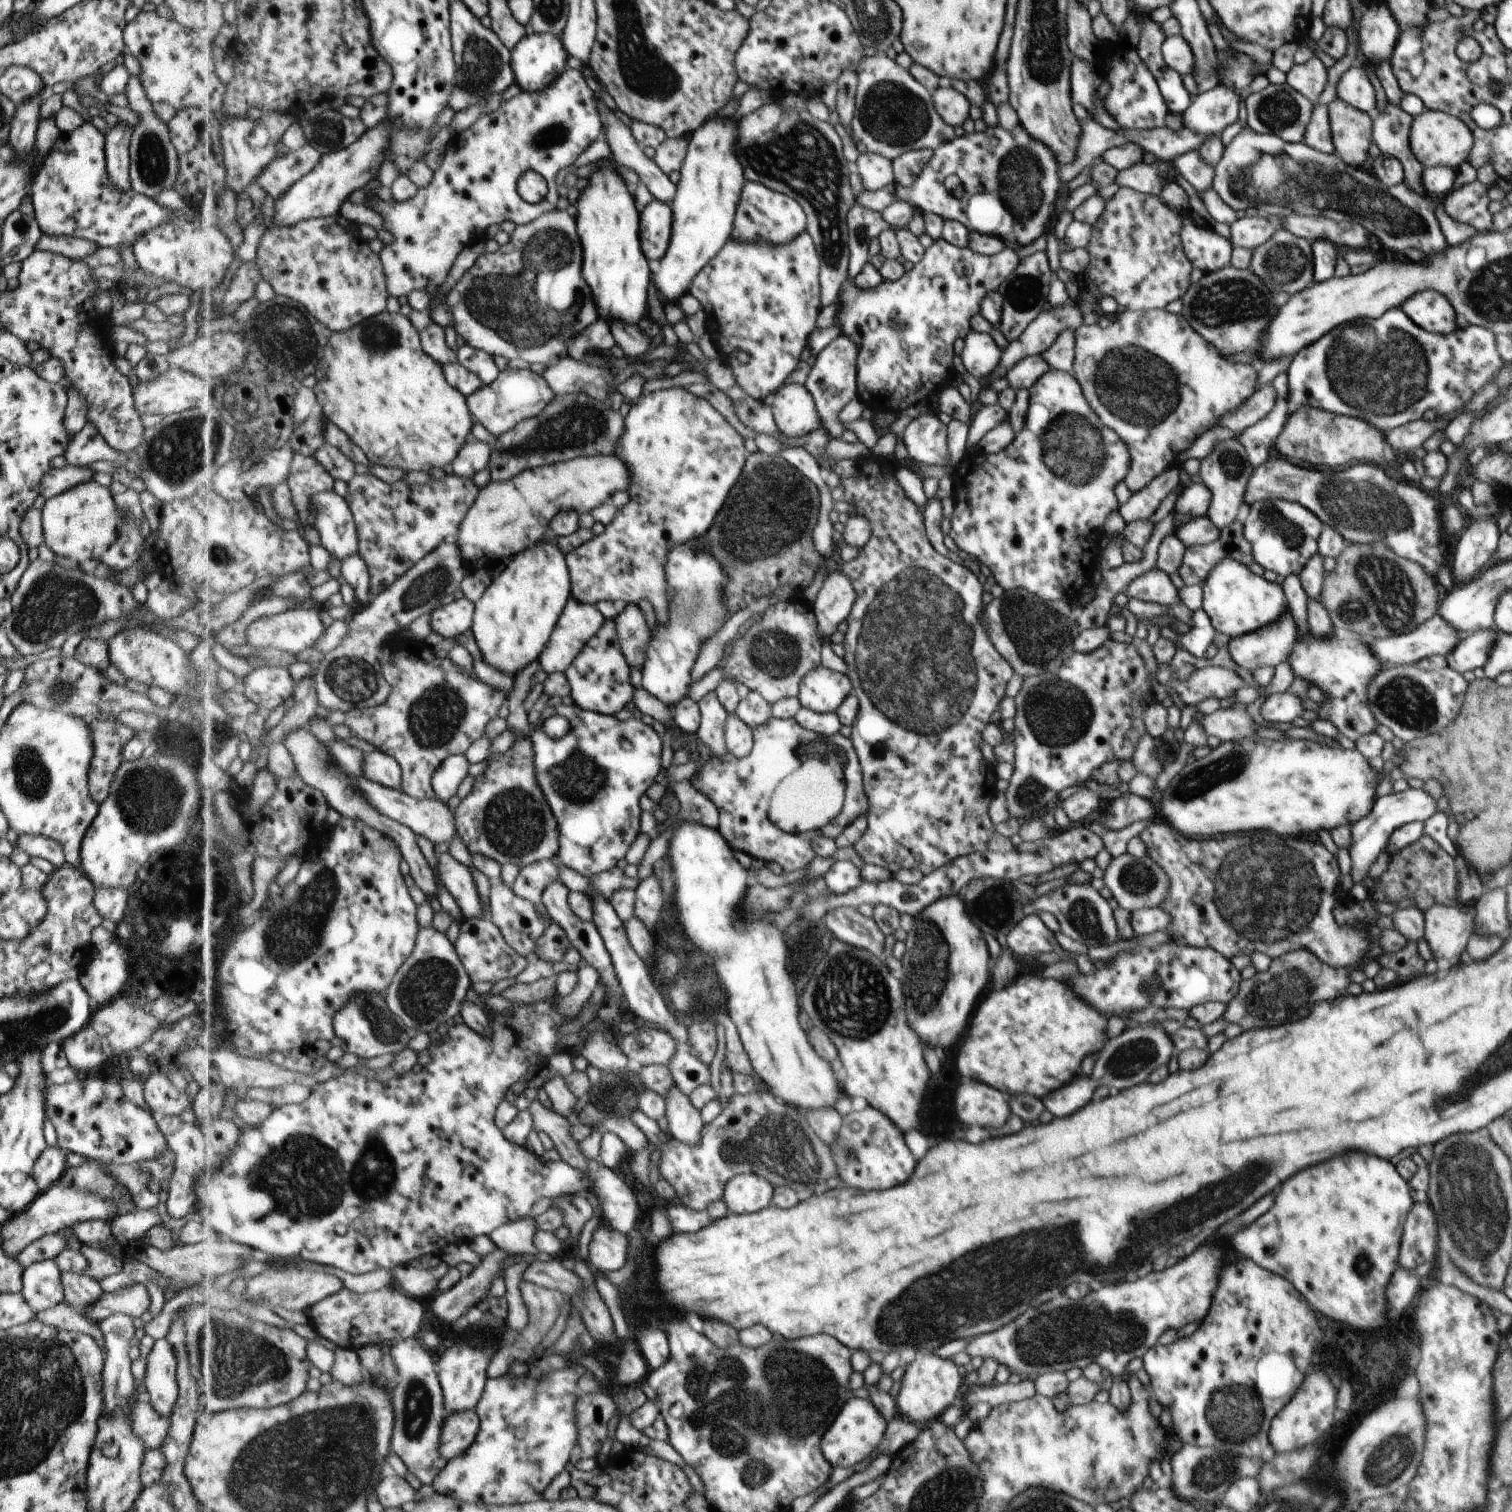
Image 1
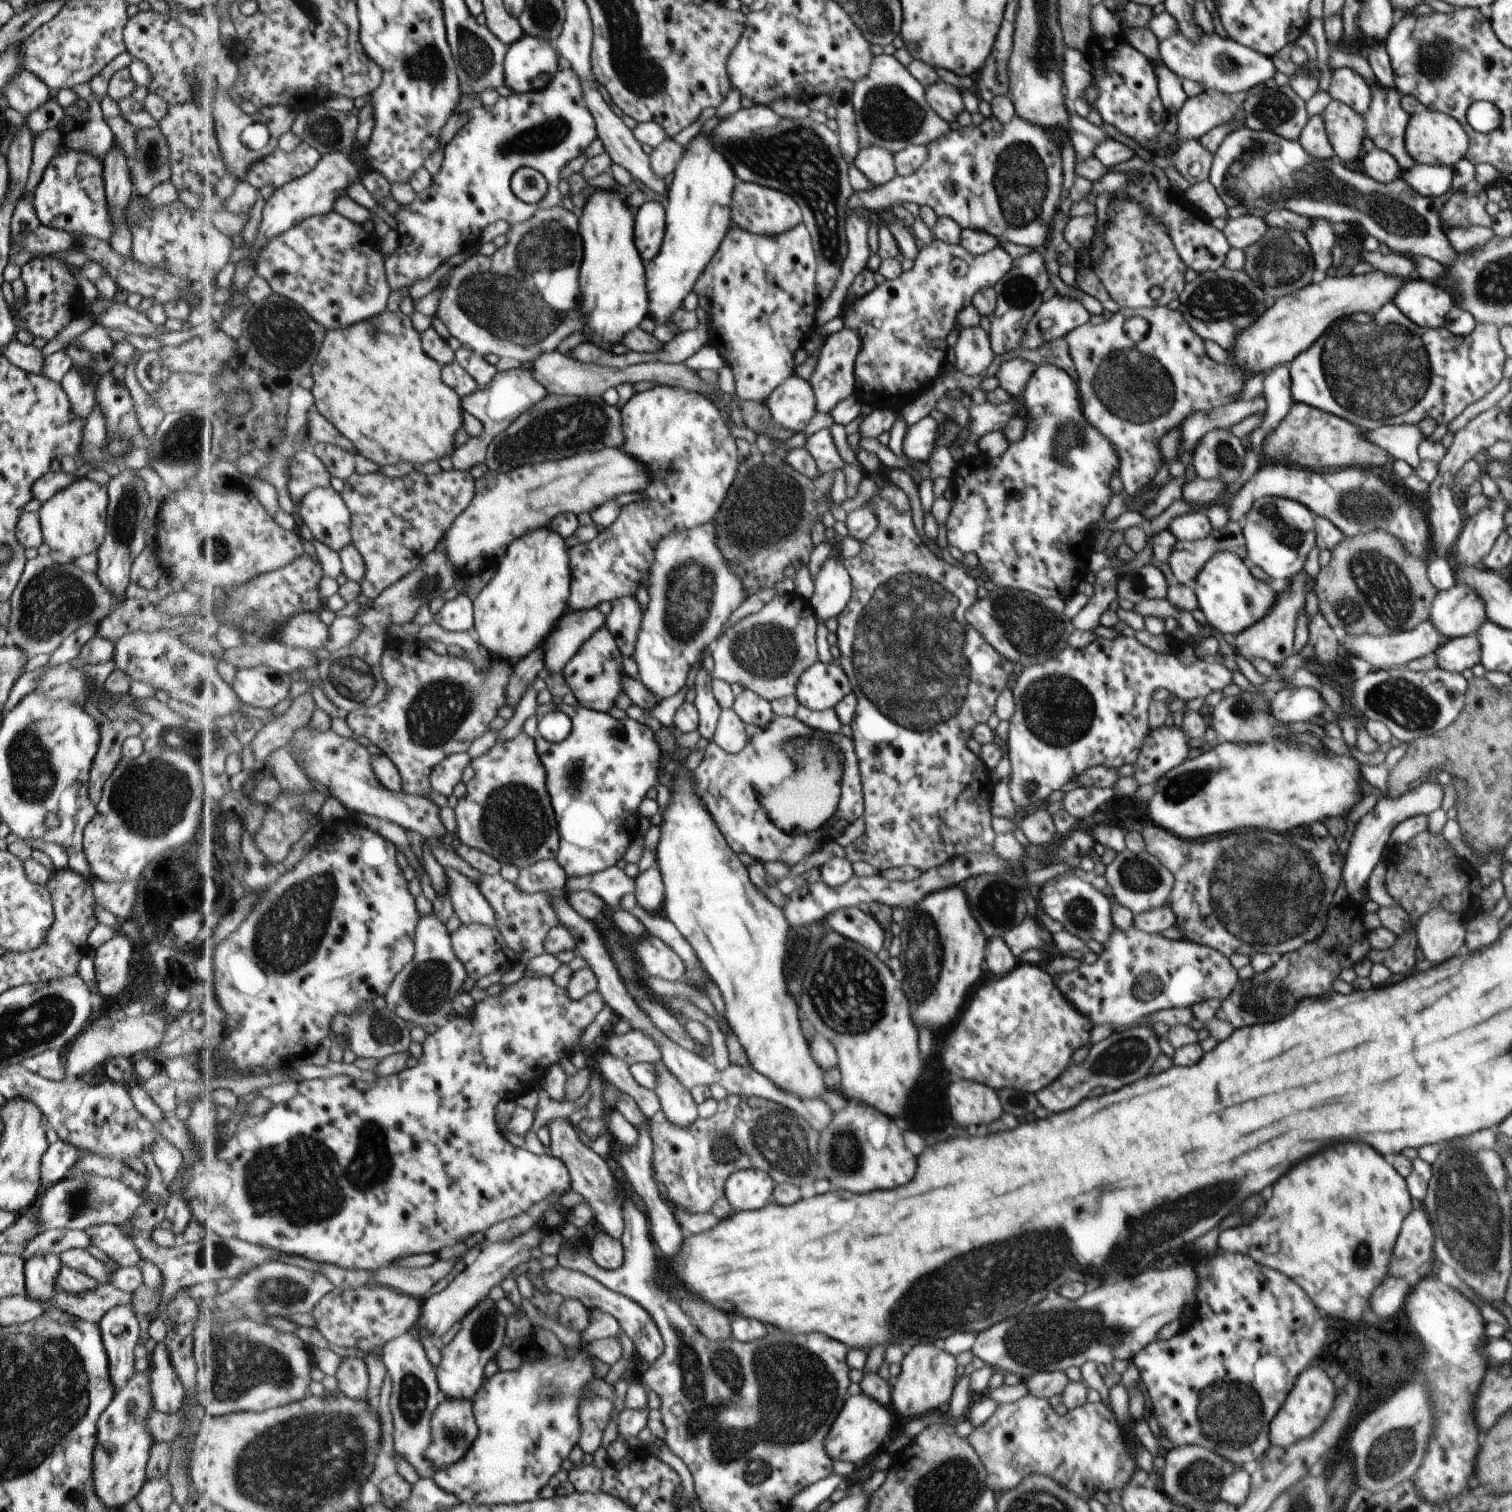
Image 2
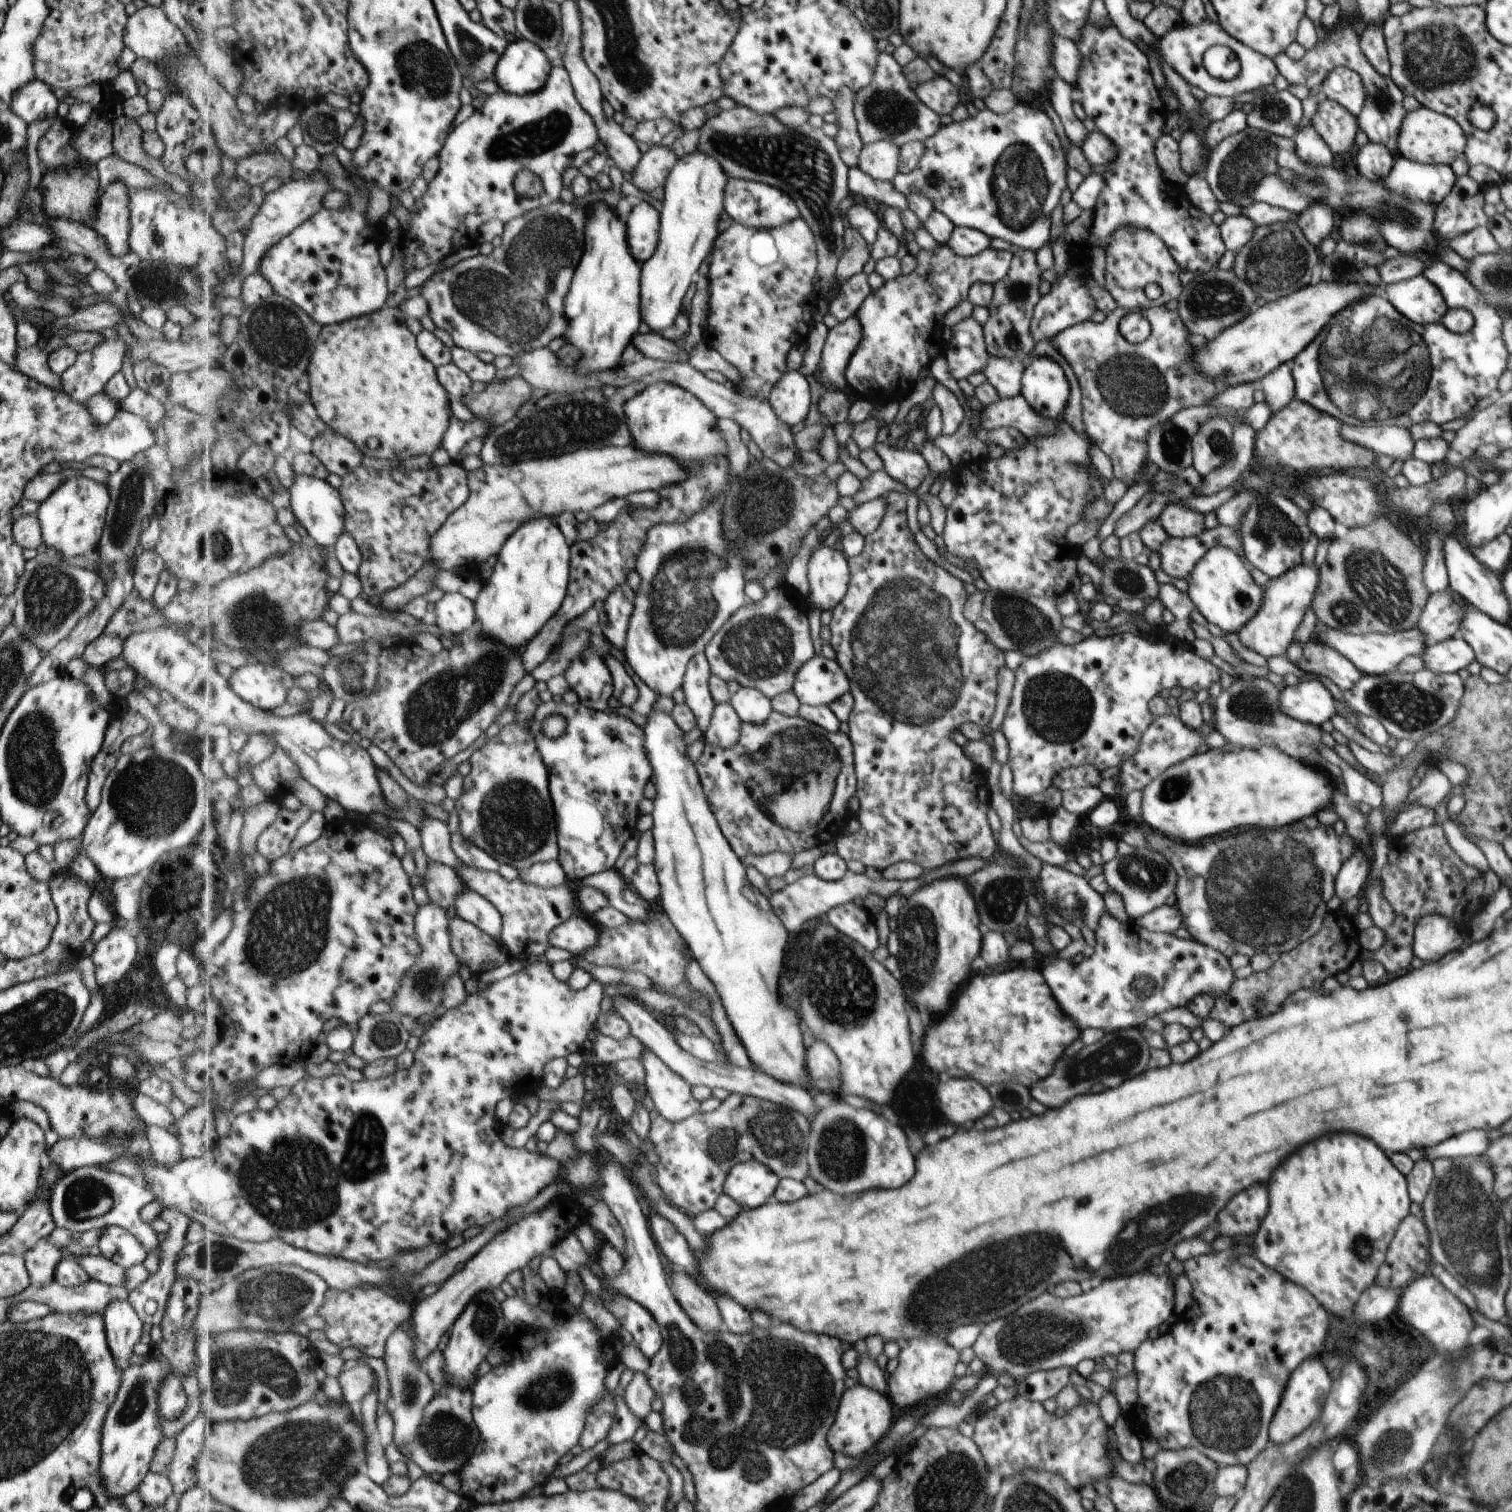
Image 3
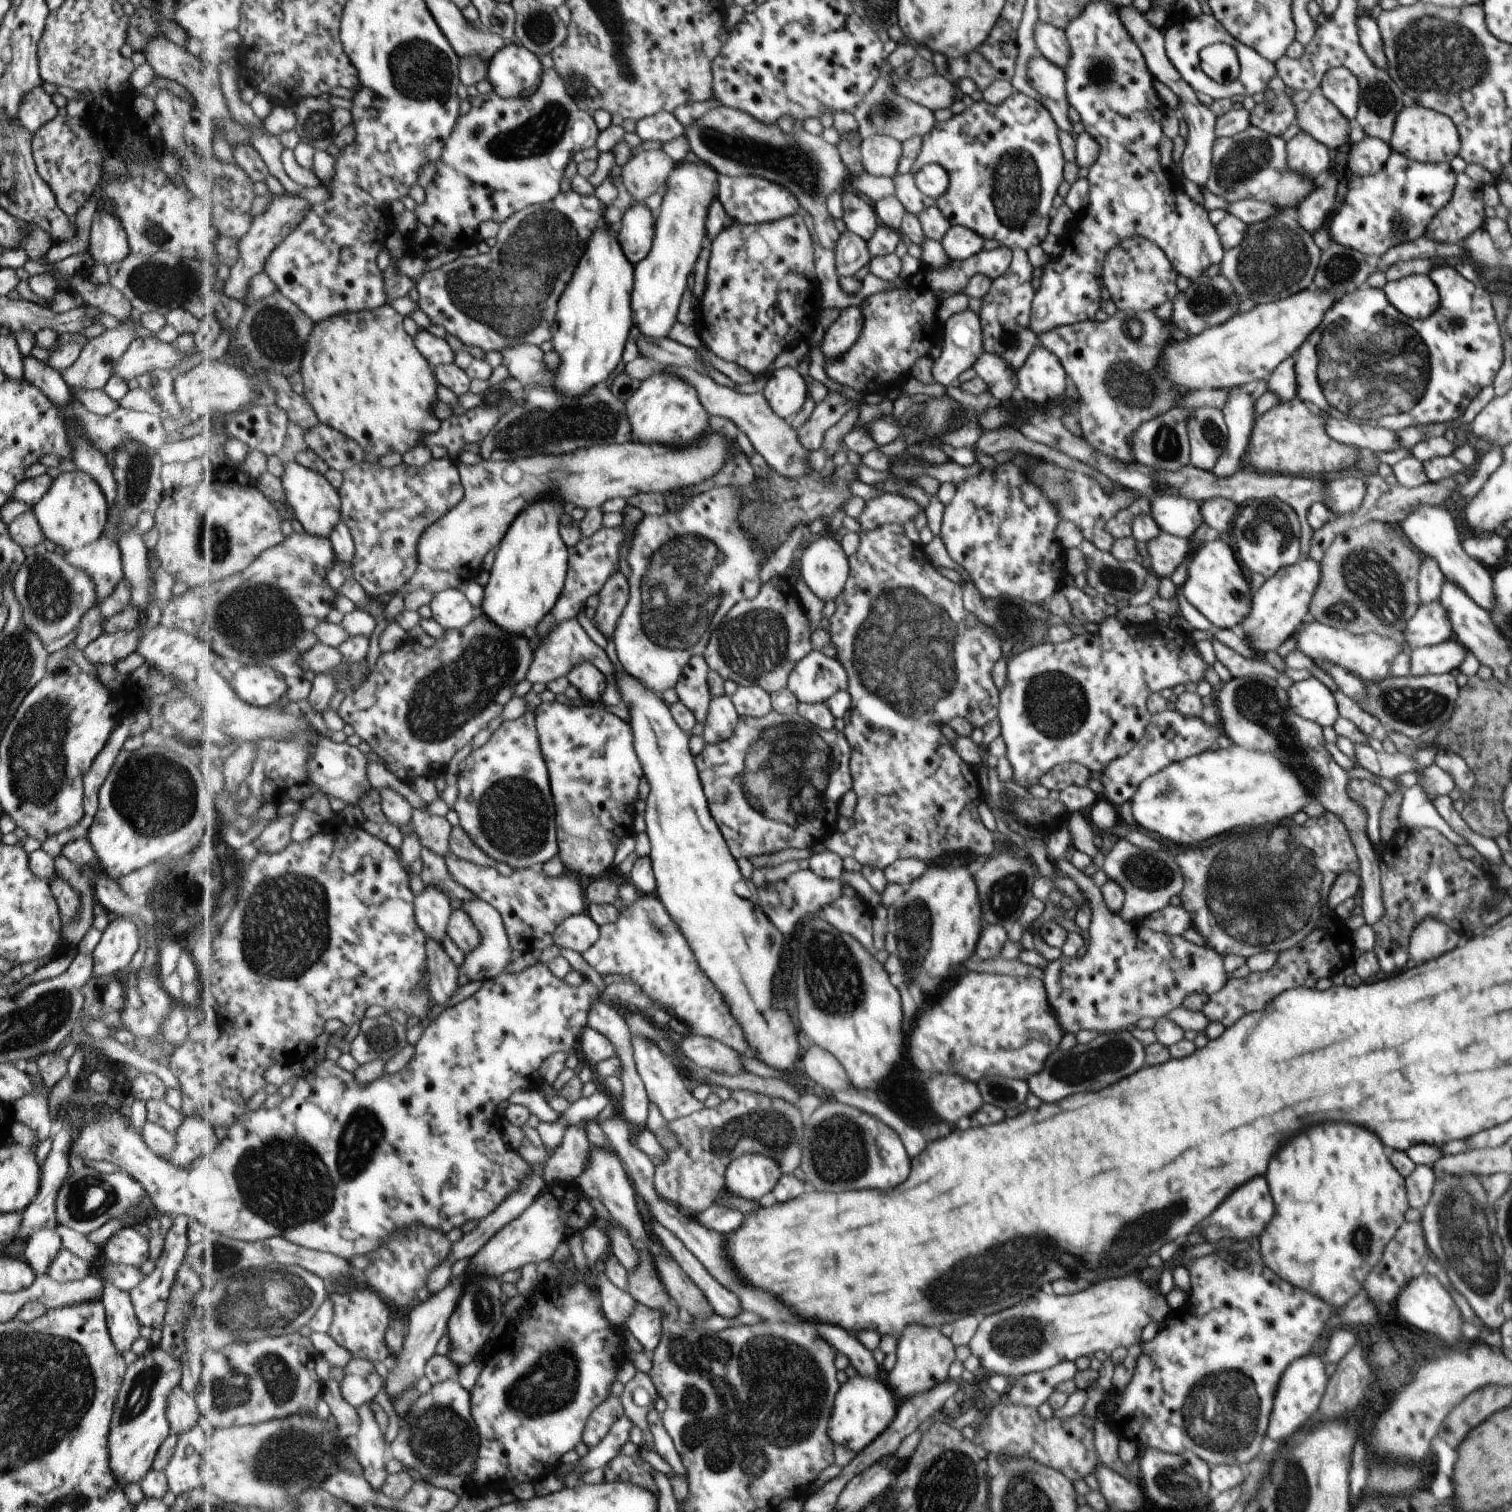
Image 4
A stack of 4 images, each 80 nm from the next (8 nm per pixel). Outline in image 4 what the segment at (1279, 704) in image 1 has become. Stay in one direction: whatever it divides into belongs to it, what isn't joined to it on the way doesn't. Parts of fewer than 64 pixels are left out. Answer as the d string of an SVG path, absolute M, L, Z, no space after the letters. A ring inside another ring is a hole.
M1307 678L1295 682L1287 688L1290 707L1294 714L1304 720L1315 722L1319 727L1332 726L1338 718L1333 694L1319 680Z

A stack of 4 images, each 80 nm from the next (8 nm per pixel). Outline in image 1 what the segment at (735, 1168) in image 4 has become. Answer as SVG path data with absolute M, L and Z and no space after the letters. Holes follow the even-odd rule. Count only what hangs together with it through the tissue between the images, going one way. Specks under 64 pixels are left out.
M755 1172L735 1176L726 1187L724 1202L730 1213L757 1213L774 1203L774 1185Z

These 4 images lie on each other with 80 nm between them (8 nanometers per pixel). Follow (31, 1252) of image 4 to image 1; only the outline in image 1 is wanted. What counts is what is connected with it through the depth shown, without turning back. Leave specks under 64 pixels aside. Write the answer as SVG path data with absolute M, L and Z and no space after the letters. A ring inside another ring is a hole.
M49 1258L23 1269L20 1294L33 1312L52 1308L64 1301L59 1274L55 1260Z

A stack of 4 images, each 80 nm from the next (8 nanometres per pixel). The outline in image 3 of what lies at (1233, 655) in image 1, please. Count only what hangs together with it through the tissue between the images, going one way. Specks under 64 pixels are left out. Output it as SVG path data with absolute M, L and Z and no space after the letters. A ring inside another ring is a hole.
M1300 563L1293 566L1287 572L1283 572L1278 578L1269 579L1267 590L1261 598L1259 610L1237 633L1237 638L1243 646L1253 650L1262 658L1268 659L1272 656L1285 654L1286 648L1293 640L1293 632L1302 623L1302 618L1310 608L1318 586L1318 568L1311 564Z

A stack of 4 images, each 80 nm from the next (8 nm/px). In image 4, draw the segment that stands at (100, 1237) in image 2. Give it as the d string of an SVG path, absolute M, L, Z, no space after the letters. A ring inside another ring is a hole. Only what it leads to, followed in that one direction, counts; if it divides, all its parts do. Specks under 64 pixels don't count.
M130 1226L119 1228L100 1248L112 1264L139 1267L148 1260L147 1240Z

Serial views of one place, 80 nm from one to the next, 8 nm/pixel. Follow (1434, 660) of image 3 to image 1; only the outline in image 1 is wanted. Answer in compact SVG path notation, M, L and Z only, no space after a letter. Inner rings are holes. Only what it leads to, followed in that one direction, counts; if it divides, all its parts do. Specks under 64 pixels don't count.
M1478 630L1462 638L1445 654L1446 667L1458 674L1482 668L1487 660L1491 642L1497 638L1494 630Z

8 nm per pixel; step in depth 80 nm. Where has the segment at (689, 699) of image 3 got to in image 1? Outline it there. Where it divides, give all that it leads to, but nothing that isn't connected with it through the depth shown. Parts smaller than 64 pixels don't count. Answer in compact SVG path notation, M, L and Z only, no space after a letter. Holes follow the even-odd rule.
M715 691L709 692L699 704L702 712L702 724L697 733L699 741L709 749L710 756L723 758L729 752L725 742L727 710Z

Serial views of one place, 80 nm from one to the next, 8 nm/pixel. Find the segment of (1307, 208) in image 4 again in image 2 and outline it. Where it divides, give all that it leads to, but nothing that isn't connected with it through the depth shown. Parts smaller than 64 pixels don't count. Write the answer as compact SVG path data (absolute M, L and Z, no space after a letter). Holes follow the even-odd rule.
M1311 218L1311 225L1302 233L1309 244L1315 268L1326 276L1330 274L1329 266L1332 264L1331 248L1336 244L1335 232L1331 225L1323 218Z

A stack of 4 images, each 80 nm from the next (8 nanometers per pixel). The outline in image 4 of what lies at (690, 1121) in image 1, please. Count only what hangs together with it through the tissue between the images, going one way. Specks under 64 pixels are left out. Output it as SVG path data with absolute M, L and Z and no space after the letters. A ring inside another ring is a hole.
M634 1036L631 1040L634 1050L634 1058L639 1076L645 1084L651 1103L657 1104L661 1113L669 1122L679 1118L690 1116L705 1107L702 1101L699 1101L694 1094L689 1092L687 1080L683 1082L684 1076L677 1070L675 1064L667 1058L667 1054L659 1048L659 1044L647 1040L645 1036Z

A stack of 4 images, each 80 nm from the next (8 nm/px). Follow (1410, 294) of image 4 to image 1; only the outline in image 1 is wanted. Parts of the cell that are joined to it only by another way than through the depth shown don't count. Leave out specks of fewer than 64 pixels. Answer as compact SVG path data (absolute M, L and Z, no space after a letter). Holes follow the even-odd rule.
M1435 290L1415 292L1400 309L1426 332L1450 334L1457 331L1449 300Z

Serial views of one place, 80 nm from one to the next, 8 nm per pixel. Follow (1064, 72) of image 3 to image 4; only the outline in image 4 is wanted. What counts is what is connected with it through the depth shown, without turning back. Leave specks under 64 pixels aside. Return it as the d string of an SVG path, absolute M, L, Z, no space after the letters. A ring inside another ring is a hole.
M1037 21L1033 24L1032 38L1036 51L1039 51L1047 62L1063 69L1063 66L1067 64L1067 58L1070 58L1070 47L1067 46L1063 31L1051 26L1050 23Z

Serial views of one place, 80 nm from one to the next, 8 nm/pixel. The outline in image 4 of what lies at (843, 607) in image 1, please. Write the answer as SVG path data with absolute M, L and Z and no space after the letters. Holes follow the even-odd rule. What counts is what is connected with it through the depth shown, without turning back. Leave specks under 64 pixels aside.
M821 534L809 544L801 560L803 580L823 603L835 601L846 590L850 560L842 544L833 536Z

